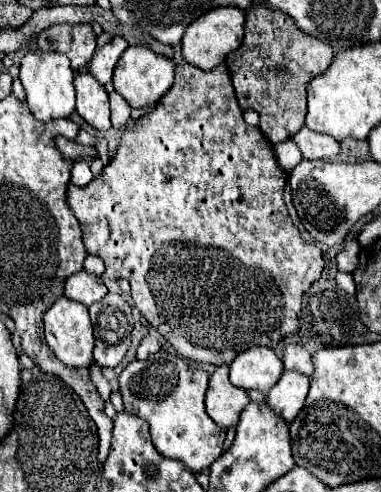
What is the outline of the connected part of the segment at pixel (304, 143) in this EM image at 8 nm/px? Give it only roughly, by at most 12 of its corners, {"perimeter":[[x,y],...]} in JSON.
{"perimeter":[[302,127],[292,141],[304,159],[334,159],[334,137]]}

